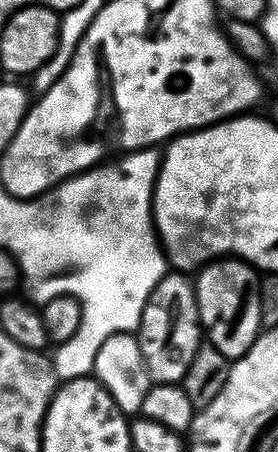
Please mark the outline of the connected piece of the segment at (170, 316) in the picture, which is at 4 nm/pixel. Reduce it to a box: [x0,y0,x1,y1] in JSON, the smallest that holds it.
[138,273,202,385]

